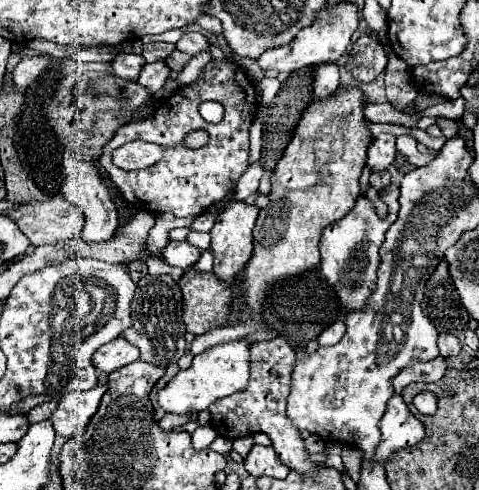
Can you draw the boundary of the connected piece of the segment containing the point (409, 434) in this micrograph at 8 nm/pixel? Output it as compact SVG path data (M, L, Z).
M395 394L387 404L387 410L379 422L379 430L381 440L373 456L373 462L385 464L385 460L393 456L393 452L407 446L415 446L423 438L425 426L409 412L403 398Z

